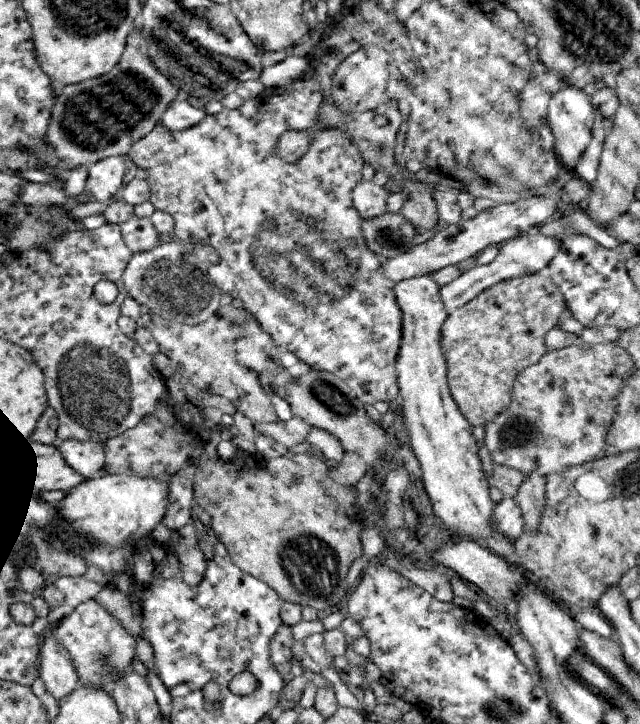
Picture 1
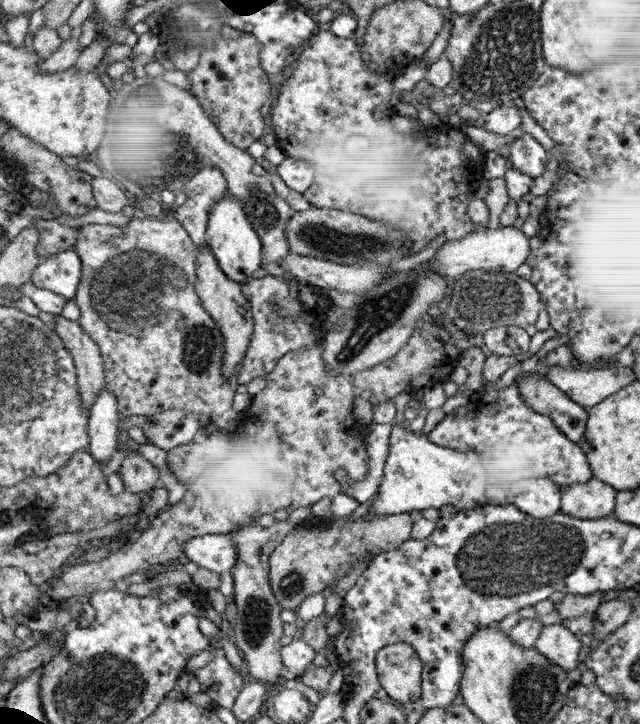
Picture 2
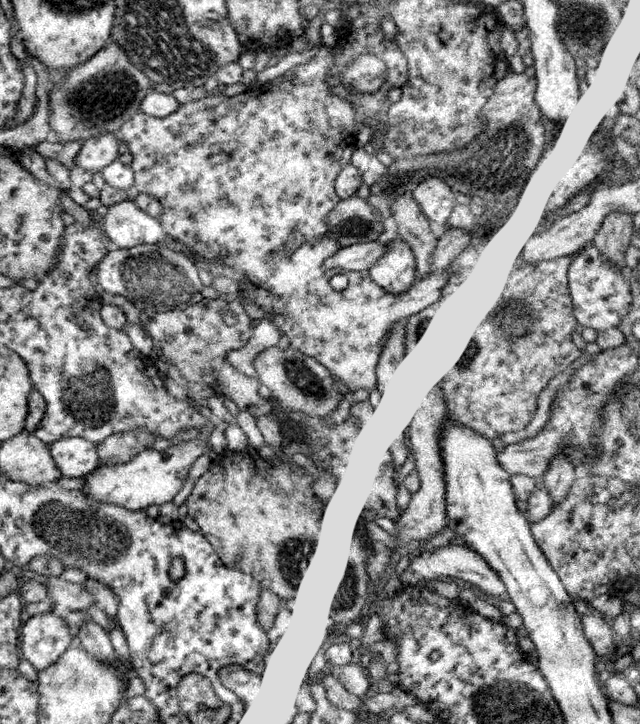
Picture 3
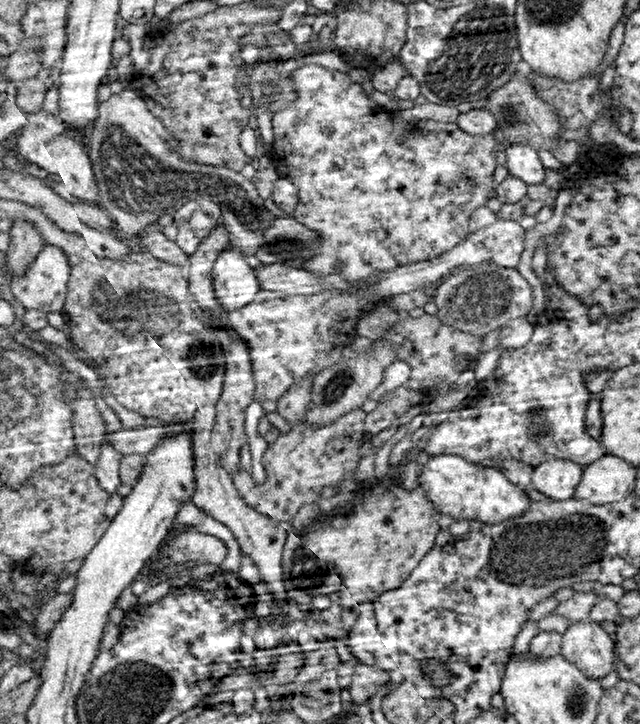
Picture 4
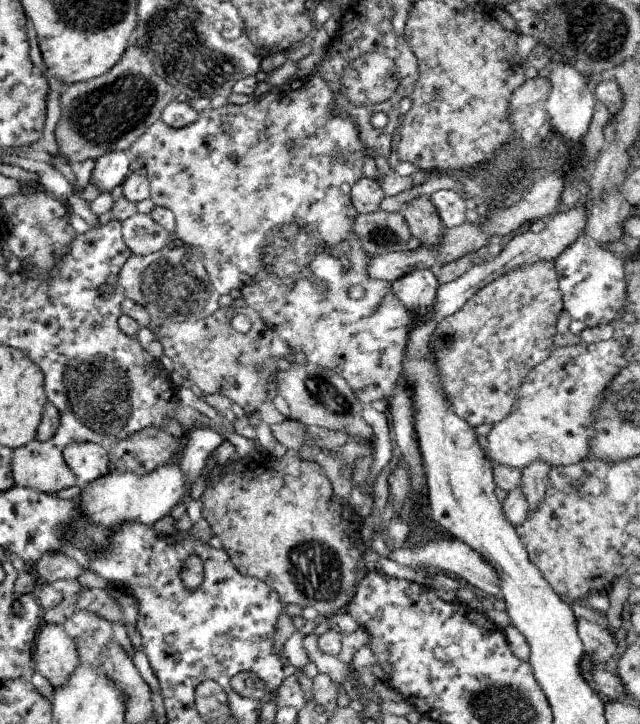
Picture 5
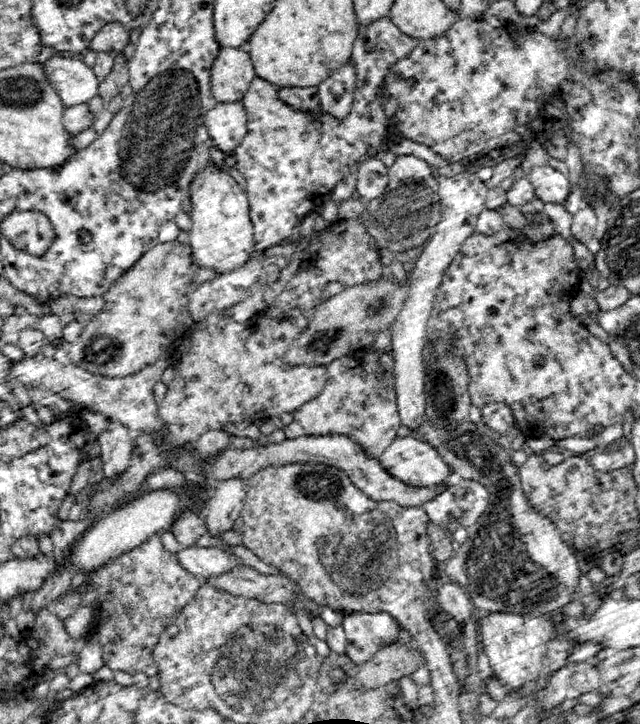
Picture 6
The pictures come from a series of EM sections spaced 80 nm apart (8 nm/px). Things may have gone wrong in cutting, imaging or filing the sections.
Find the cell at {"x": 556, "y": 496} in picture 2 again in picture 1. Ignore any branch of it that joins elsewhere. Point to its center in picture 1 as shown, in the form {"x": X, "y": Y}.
{"x": 86, "y": 458}

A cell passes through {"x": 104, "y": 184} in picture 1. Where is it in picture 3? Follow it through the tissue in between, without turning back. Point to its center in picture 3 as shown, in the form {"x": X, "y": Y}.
{"x": 97, "y": 153}

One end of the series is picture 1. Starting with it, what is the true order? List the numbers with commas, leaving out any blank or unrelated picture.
1, 5, 3, 4, 6, 2

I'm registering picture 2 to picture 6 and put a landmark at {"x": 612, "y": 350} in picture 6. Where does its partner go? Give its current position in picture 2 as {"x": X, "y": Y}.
{"x": 378, "y": 76}

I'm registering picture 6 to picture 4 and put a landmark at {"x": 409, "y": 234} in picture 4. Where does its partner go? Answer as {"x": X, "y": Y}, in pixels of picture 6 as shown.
{"x": 465, "y": 289}

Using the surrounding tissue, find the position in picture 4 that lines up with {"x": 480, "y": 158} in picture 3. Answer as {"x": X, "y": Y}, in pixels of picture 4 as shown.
{"x": 154, "y": 175}

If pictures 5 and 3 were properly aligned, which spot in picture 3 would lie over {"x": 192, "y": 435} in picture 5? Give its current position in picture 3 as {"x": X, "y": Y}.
{"x": 175, "y": 426}

